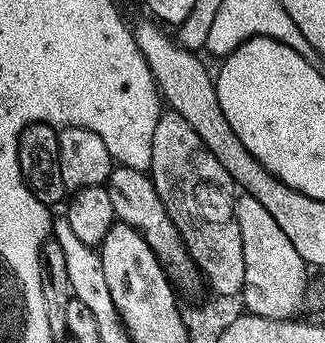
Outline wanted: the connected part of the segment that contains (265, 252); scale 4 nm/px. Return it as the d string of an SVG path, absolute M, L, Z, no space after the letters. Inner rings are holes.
M244 193L237 195L235 217L239 221L239 233L243 237L243 267L245 287L239 296L245 302L244 310L251 315L268 319L292 320L305 307L307 264L291 246L291 240L279 229L275 218L271 217L259 201Z

